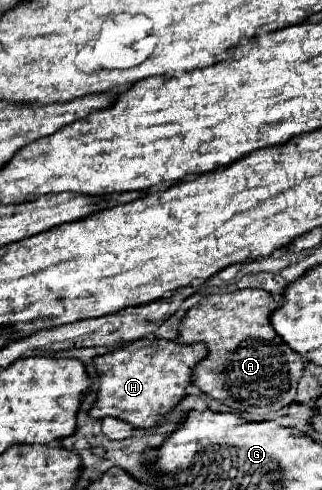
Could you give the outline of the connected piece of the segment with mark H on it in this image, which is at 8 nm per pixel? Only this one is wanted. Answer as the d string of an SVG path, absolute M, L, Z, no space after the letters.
M138 339L116 351L96 357L94 365L100 377L100 391L90 415L94 419L116 417L140 429L160 425L164 415L170 413L188 395L186 387L190 385L192 371L206 355L208 351L202 343L180 345L176 341L164 339Z

